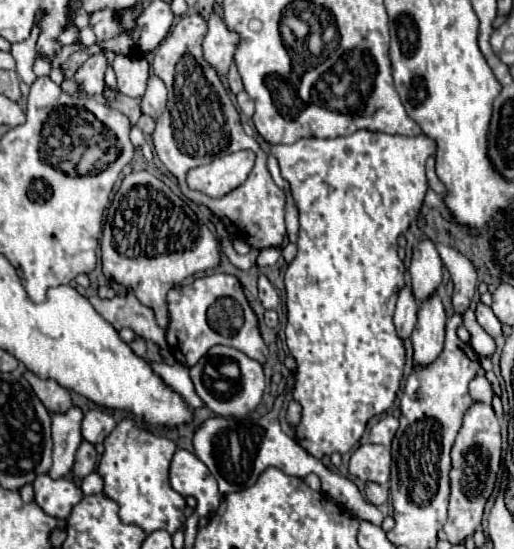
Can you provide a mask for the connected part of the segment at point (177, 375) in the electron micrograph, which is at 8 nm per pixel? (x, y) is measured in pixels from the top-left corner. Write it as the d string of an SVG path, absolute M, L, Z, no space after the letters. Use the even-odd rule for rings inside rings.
M151 362L151 368L155 374L159 374L177 394L181 394L181 398L191 406L191 408L201 408L203 402L201 398L195 394L193 382L189 378L189 370L183 364L165 364L165 362Z

